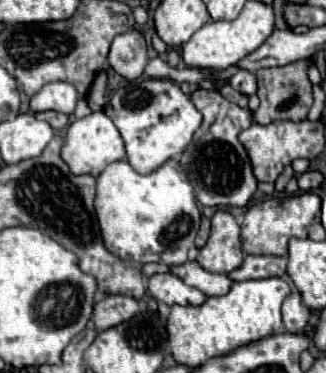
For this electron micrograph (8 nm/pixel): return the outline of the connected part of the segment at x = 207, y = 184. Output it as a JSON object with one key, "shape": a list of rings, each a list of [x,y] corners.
{"shape":[[[196,89],[190,99],[194,107],[204,115],[204,119],[200,129],[194,133],[190,145],[184,149],[180,165],[196,191],[196,199],[204,207],[246,207],[258,187],[258,181],[252,173],[250,157],[244,145],[238,141],[238,135],[254,123],[252,111],[244,111],[242,107],[236,107],[236,103],[228,103],[228,99],[224,99],[218,91]]]}

